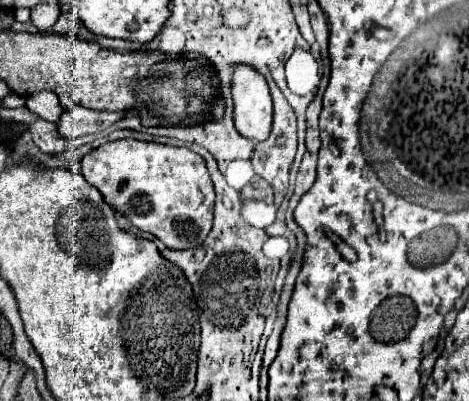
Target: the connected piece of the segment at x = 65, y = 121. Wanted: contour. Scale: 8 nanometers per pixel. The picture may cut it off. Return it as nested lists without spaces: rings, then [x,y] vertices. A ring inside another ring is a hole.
[[[82,106],[64,110],[58,122],[58,130],[66,138],[78,138],[84,134],[94,134],[102,132],[120,118],[124,118],[126,112],[98,112],[98,110],[88,110]]]

